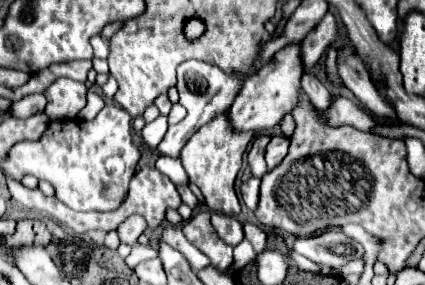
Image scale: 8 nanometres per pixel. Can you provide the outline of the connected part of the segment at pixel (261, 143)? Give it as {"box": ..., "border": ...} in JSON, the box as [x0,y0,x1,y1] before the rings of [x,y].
{"box":[248,138,270,178],"border":[[[256,138],[252,144],[252,150],[248,152],[248,166],[256,178],[262,178],[268,172],[266,162],[264,162],[264,152],[266,152],[268,142],[270,138]]]}

